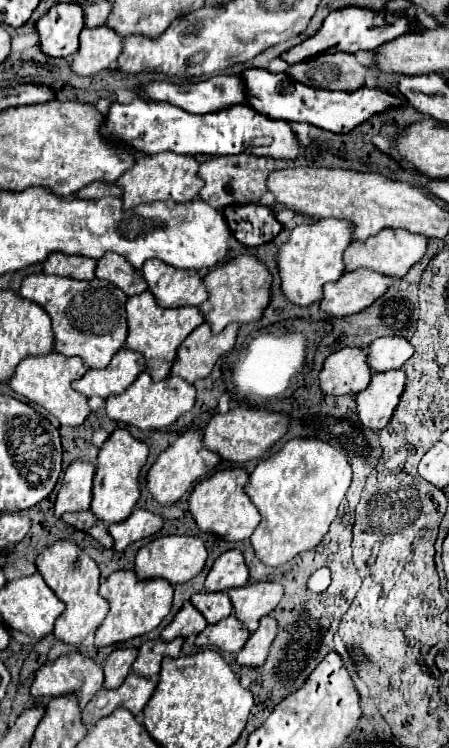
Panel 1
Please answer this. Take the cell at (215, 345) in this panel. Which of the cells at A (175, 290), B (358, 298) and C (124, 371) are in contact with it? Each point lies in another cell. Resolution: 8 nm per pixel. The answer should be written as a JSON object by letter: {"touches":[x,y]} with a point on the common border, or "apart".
{"A":"apart","B":"apart","C":"apart"}

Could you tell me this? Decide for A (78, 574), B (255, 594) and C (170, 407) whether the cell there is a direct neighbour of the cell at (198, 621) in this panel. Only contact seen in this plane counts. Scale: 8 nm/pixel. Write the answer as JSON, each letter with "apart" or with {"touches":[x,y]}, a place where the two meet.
{"A":"apart","B":"apart","C":"apart"}

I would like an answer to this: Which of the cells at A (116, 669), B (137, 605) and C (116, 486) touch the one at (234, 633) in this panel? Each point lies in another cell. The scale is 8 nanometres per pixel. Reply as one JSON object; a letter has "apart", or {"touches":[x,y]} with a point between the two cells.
{"A":"apart","B":"apart","C":"apart"}

